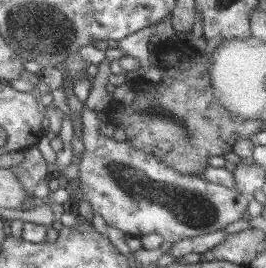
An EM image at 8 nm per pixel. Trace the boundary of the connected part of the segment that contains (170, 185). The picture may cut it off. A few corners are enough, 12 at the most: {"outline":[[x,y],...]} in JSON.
{"outline":[[82,113],[92,213],[170,244],[237,221],[248,199],[98,134]]}

